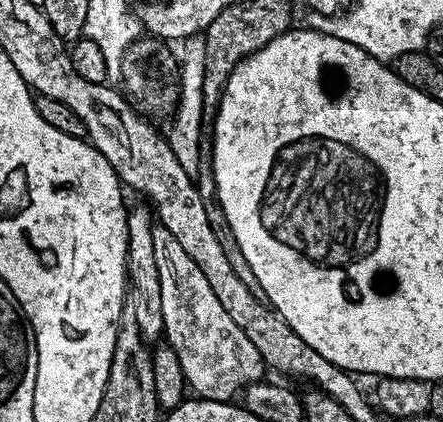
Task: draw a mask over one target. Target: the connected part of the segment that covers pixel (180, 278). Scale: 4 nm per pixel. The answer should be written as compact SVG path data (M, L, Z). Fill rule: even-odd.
M158 224L153 228L153 253L157 260L157 280L161 282L165 342L181 364L190 393L214 402L232 401L235 393L238 395L264 377L263 357L253 348L253 340L233 324L233 316L221 308L221 300L217 300L217 292L209 288L205 272L201 272L189 252L177 244L169 228Z

